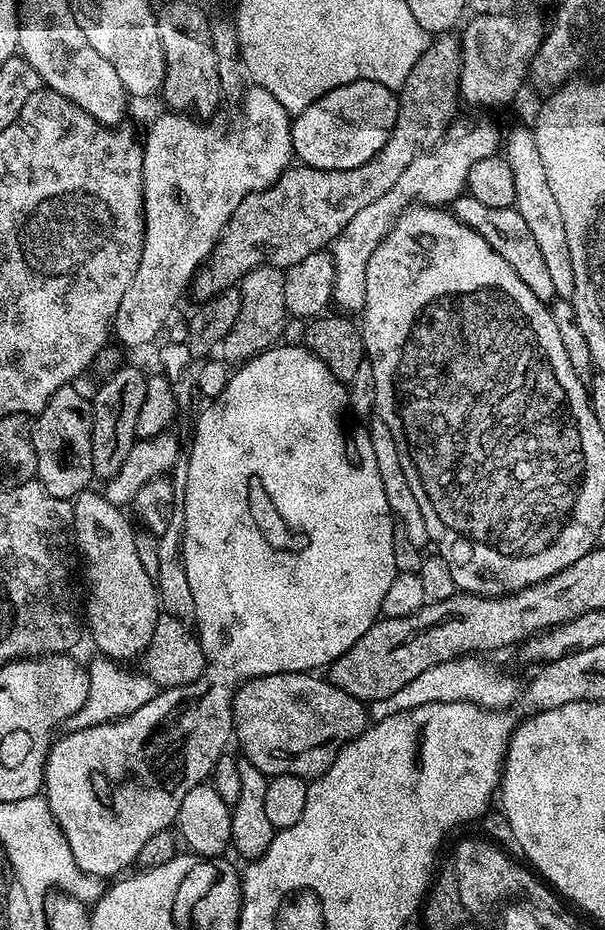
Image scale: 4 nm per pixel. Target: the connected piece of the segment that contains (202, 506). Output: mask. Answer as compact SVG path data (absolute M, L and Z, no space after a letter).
M284 347L268 348L262 355L255 356L247 364L239 365L229 375L225 389L205 403L204 413L196 420L196 433L192 436L192 452L189 451L187 453L188 477L184 483L184 494L182 497L184 506L184 546L182 549L182 559L184 561L184 569L186 570L186 579L190 582L190 591L194 594L194 610L196 611L194 631L204 651L204 673L193 684L183 684L175 690L161 690L157 696L150 698L150 702L146 702L146 706L141 706L139 710L134 710L134 714L124 716L120 720L105 722L103 724L91 724L90 727L83 728L77 732L71 730L65 731L65 736L57 744L55 741L48 749L48 757L44 763L44 787L42 789L42 796L43 799L47 800L50 806L50 814L56 819L56 825L59 826L66 838L66 842L70 846L70 854L74 854L74 862L78 862L80 869L88 876L98 876L101 878L107 878L107 876L112 876L111 878L119 877L121 873L128 870L123 870L123 868L133 867L136 864L138 850L142 850L142 842L146 842L146 838L150 838L150 834L169 831L177 823L179 807L182 804L183 798L186 797L186 794L189 794L190 790L199 784L205 783L211 777L214 766L220 761L221 756L225 755L227 748L224 747L227 746L228 740L230 744L230 741L233 739L232 693L236 691L239 685L243 684L245 680L252 679L254 676L269 676L270 674L278 674L279 672L312 672L313 670L327 669L328 665L335 662L338 657L346 654L346 650L350 650L350 646L354 646L354 642L358 642L358 638L362 638L362 634L366 634L366 630L370 630L370 626L374 626L377 620L381 619L382 598L386 598L386 589L390 587L390 582L394 582L397 570L394 566L394 517L390 510L390 502L386 502L386 493L382 491L382 477L378 474L378 462L374 459L374 446L370 446L367 427L360 425L359 428L358 425L351 424L348 421L350 409L348 406L348 389L346 385L342 381L336 380L334 374L330 374L328 367L313 352L309 352L307 347Z

